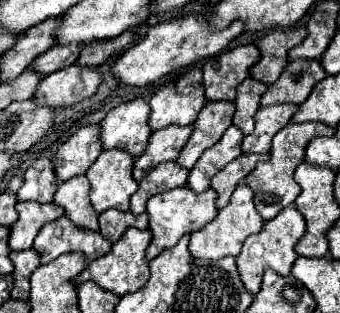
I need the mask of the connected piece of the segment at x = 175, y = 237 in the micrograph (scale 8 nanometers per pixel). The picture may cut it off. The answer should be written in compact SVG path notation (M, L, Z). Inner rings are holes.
M182 186L176 190L168 190L162 194L156 194L148 200L148 216L150 216L150 226L148 230L152 232L152 242L146 248L146 260L154 260L162 250L172 248L184 234L190 234L194 230L204 228L214 216L216 216L216 192L212 192L212 188L204 190L202 194L192 192L190 188Z

